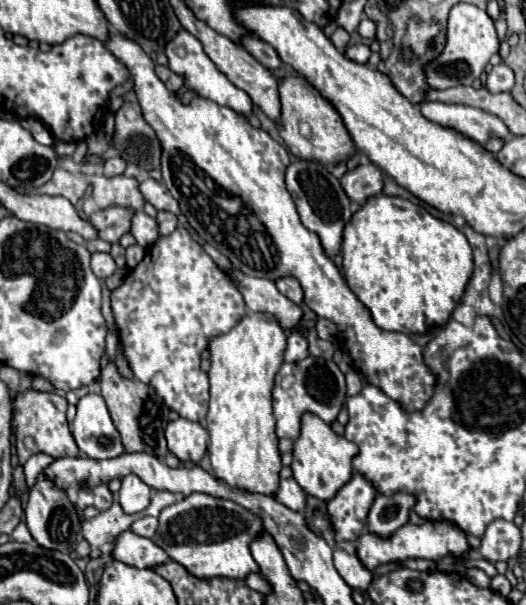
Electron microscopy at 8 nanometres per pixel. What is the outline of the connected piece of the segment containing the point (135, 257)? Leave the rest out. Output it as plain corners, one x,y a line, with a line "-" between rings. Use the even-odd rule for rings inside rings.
138,244
128,246
128,248
126,248
126,264
128,264
128,268
134,268
134,266
142,260
144,254
146,254
146,248
142,248
142,246
138,246

